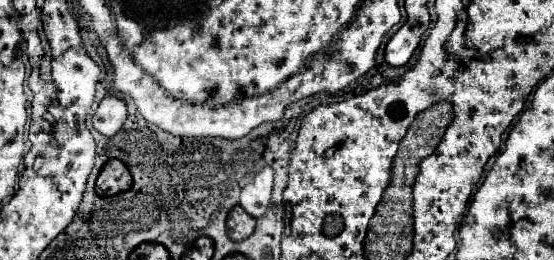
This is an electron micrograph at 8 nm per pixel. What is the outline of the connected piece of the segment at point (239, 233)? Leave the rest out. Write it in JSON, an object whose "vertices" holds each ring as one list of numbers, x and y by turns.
{"vertices":[[235,206,227,218,227,230,231,240,241,242,255,232,255,218,249,216,241,206]]}

